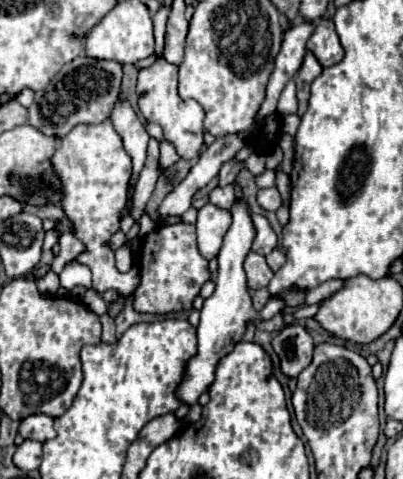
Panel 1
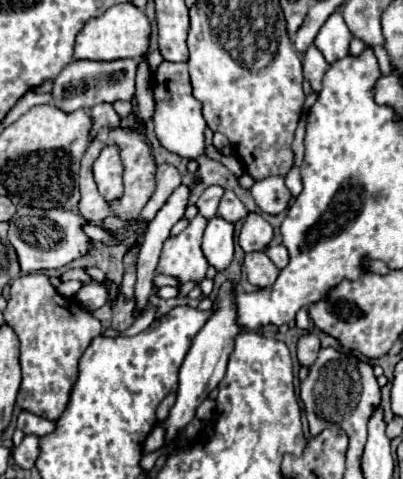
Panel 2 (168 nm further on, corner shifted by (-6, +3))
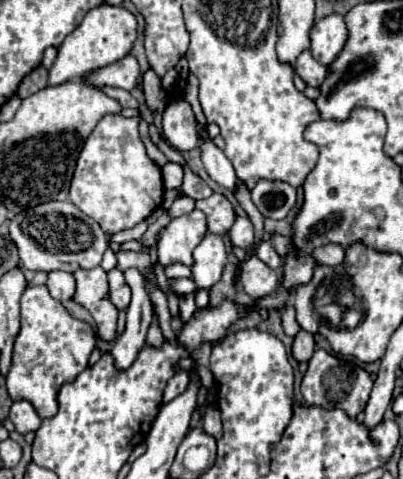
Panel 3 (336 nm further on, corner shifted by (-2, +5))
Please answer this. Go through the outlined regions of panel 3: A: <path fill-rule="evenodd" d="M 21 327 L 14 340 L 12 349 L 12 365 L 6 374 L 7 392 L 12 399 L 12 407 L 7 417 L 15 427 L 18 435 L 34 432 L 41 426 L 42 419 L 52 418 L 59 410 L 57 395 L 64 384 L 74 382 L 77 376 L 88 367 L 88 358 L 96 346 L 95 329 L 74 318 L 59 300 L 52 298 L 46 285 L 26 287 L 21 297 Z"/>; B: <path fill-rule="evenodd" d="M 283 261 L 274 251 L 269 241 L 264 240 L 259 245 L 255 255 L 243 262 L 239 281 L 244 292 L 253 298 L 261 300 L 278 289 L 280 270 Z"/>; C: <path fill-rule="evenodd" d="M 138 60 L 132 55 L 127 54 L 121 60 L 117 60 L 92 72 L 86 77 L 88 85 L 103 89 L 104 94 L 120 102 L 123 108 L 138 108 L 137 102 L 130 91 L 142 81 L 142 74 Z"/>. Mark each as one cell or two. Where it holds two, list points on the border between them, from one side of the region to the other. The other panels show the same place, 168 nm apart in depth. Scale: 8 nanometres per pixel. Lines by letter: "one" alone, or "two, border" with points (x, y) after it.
A: two, border (13, 401), (25, 399), (42, 418)
B: two, border (254, 255), (266, 265), (277, 271)
C: two, border (103, 88), (105, 85), (111, 85), (129, 91)

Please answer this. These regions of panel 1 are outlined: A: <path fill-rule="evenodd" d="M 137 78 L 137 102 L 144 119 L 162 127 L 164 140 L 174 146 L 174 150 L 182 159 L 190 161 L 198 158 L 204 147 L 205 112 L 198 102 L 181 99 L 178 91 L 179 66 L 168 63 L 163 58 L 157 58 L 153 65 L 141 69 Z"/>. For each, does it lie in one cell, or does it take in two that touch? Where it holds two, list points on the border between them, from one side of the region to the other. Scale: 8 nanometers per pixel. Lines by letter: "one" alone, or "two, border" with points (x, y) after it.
A: one

